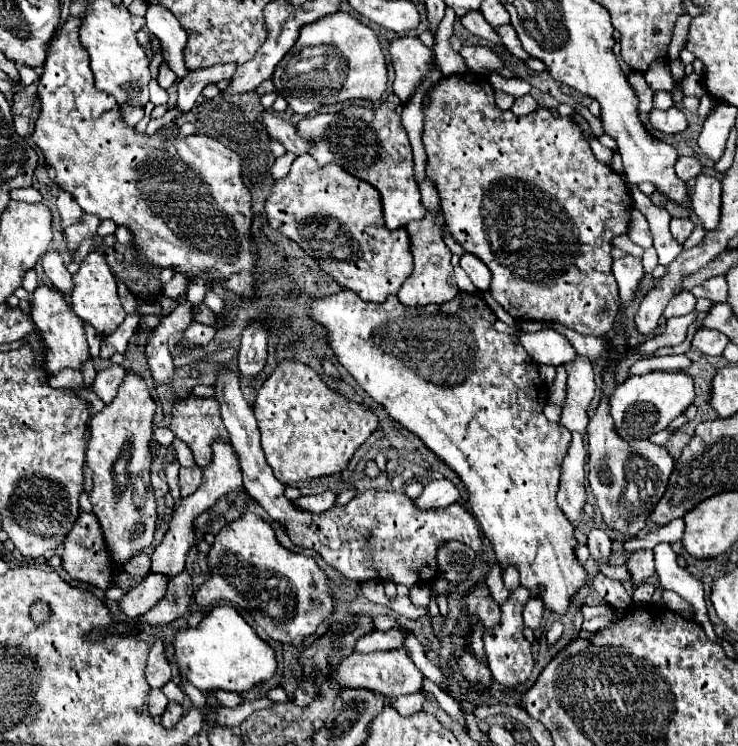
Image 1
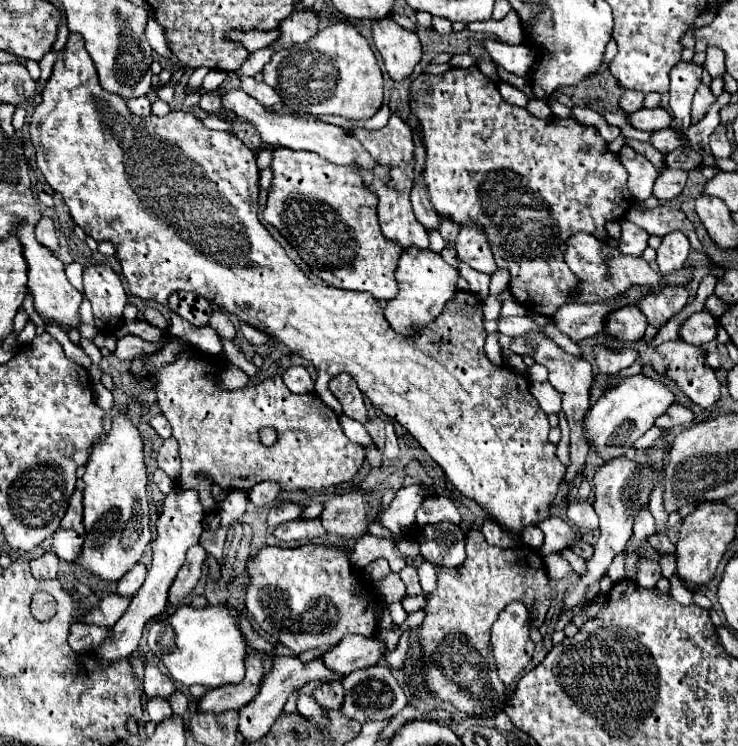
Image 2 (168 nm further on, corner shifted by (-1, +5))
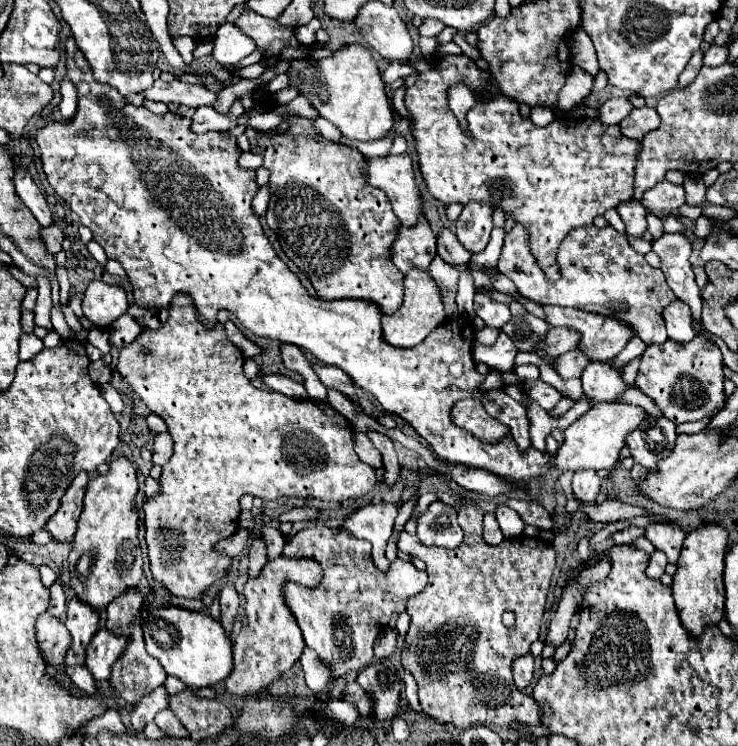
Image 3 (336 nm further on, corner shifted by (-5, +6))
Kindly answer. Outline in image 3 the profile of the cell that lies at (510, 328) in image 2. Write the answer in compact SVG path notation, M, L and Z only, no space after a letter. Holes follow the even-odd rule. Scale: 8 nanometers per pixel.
M477 293L475 295L475 315L481 317L489 327L493 329L501 329L505 323L511 321L511 311L507 305L503 303L495 303L493 299L489 299L487 295L483 293Z

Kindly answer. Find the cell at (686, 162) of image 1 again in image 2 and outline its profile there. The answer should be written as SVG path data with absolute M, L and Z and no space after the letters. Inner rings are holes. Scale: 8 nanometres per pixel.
M665 168L665 170L659 174L659 178L655 180L653 196L655 196L659 202L669 202L669 200L677 198L677 196L683 192L685 182L687 182L687 172L685 172L685 170Z

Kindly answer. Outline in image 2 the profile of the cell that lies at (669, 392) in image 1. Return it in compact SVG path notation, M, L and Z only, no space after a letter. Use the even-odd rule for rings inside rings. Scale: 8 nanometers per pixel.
M637 374L631 378L625 378L617 386L603 392L603 396L585 412L583 416L583 432L589 448L595 448L595 454L609 462L613 458L623 456L637 438L641 438L655 422L657 416L661 416L669 406L673 404L673 394L653 378L647 378L645 374Z

